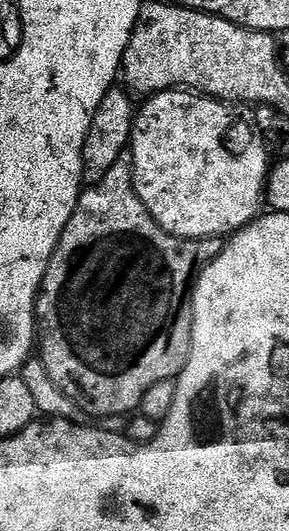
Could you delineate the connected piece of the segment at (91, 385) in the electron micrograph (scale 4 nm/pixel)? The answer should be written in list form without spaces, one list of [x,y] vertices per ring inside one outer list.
[[[118,160],[110,168],[99,174],[100,182],[83,190],[71,217],[60,230],[60,237],[52,249],[52,256],[44,267],[44,277],[40,281],[40,291],[36,295],[36,328],[38,330],[38,359],[46,367],[50,379],[58,383],[60,390],[79,405],[85,414],[88,413],[128,413],[139,406],[152,372],[163,363],[172,349],[172,328],[176,325],[176,316],[180,308],[185,308],[186,298],[190,293],[190,282],[197,272],[196,260],[200,257],[200,249],[195,240],[170,235],[146,211],[142,199],[138,199],[136,188],[132,185],[131,168],[123,160]]]

